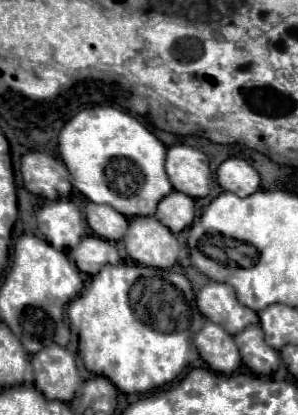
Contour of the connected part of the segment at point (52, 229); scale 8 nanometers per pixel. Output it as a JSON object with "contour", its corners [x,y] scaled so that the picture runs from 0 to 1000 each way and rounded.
{"contour":[[[232,480],[151,489],[124,513],[124,542],[185,600],[258,595],[285,552],[265,499]]]}

